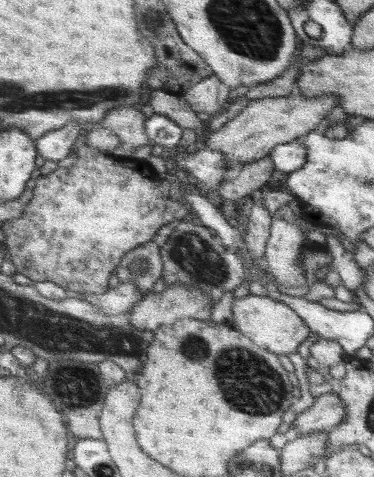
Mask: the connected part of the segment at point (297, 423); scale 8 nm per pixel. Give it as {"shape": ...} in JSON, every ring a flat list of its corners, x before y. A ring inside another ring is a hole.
{"shape":[[335,393,321,394,313,405,303,411,291,424,288,437,298,437,308,433,330,430,346,417,346,406]]}

